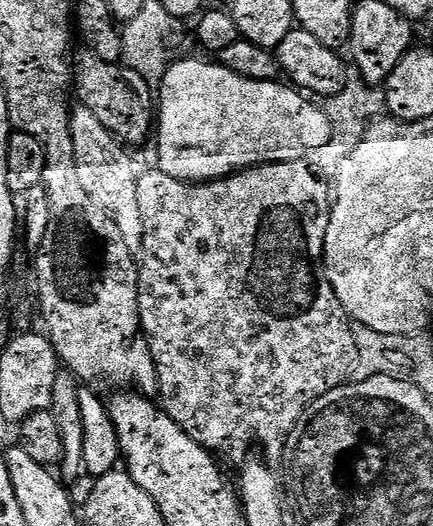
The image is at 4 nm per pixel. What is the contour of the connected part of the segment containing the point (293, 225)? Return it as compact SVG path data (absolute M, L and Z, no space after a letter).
M307 160L276 161L273 165L257 165L237 171L231 177L218 181L193 183L179 181L166 175L159 167L149 173L141 172L138 183L138 211L142 211L142 254L138 261L140 270L140 327L148 340L150 355L158 371L158 401L165 413L209 453L244 453L255 441L261 441L270 452L281 452L286 438L304 412L322 395L337 389L349 380L353 365L357 361L356 340L352 334L353 322L339 302L338 295L324 273L324 248L326 247L327 225L330 223L333 194Z

